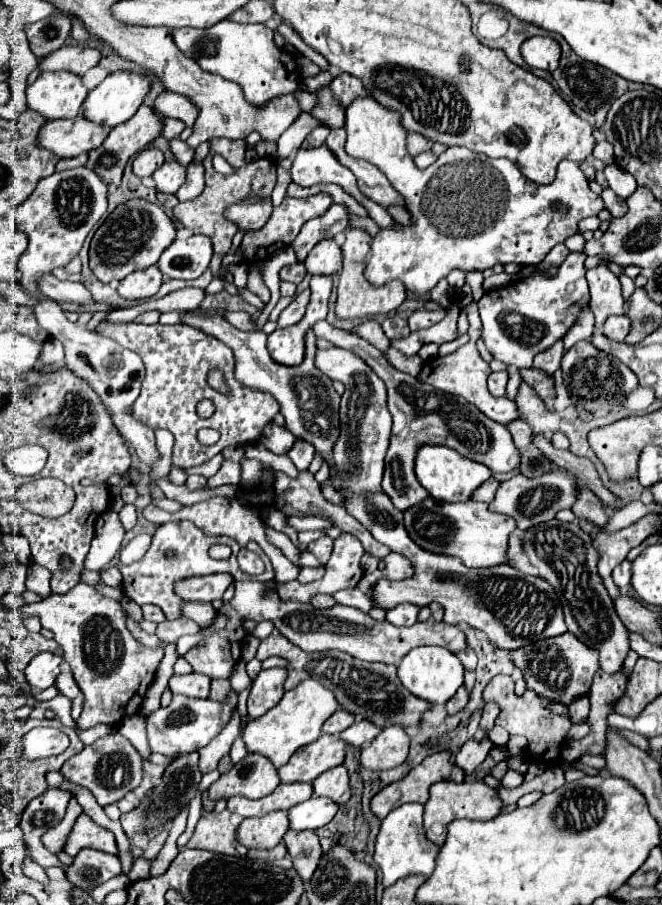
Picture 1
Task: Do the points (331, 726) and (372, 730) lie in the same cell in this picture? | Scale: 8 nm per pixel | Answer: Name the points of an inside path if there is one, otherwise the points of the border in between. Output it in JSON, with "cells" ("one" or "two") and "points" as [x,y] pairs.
{"cells":"two","points":[[339,736],[339,734],[342,733],[342,731],[345,731],[346,729],[348,729],[348,727],[350,727],[350,725],[353,725],[355,723]]}

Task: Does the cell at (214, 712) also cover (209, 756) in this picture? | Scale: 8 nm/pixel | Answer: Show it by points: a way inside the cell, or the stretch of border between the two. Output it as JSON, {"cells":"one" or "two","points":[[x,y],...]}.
{"cells":"two","points":[[197,753],[223,732],[226,725],[232,720],[236,710]]}

